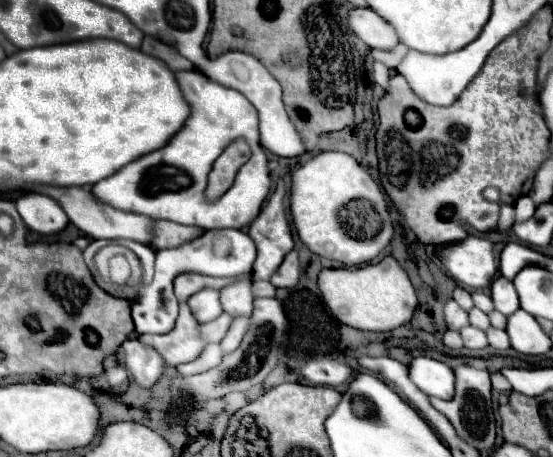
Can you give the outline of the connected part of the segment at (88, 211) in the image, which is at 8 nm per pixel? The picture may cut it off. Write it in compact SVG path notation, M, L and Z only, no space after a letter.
M32 186L30 190L54 198L64 208L70 222L74 226L78 226L88 238L94 238L94 240L96 238L110 238L110 240L128 238L128 240L134 240L134 242L140 242L140 244L150 244L152 238L154 238L152 236L152 224L154 224L152 218L146 218L144 214L130 214L130 212L124 212L124 210L114 210L112 206L106 206L106 202L100 202L98 198L94 198L94 194L90 190L84 190L80 186L70 186L70 188Z

